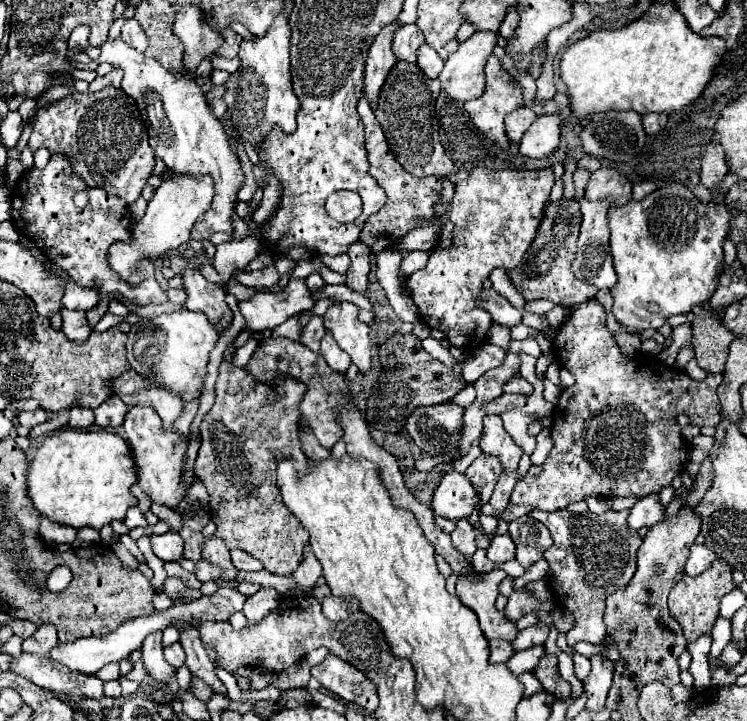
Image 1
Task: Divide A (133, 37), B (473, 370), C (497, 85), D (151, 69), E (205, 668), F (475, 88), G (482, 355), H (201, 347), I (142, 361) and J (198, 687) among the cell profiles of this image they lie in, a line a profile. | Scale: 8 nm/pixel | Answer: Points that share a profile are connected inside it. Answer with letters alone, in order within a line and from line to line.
A
B G
C
D
E
F
H I
J

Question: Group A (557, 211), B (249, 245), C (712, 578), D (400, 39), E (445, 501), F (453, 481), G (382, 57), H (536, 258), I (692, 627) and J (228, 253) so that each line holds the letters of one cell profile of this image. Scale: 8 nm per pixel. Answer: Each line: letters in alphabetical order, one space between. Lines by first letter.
A H
B J
C I
D
E F
G

